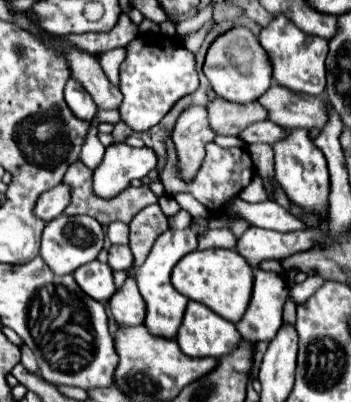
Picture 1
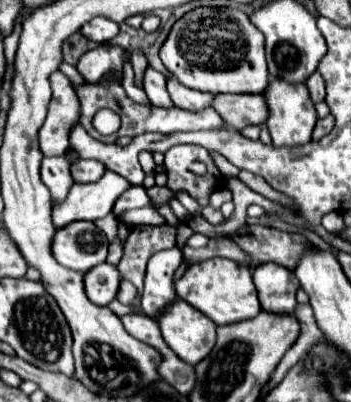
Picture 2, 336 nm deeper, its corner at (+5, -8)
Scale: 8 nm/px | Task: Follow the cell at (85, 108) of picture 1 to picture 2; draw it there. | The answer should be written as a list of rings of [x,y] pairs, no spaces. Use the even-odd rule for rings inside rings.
[[[59,70],[51,74],[53,98],[45,124],[39,128],[39,150],[43,156],[63,156],[69,148],[69,130],[79,120],[79,100],[73,84]]]

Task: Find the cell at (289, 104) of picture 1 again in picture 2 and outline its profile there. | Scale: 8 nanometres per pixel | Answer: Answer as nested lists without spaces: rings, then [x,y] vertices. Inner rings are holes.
[[[215,94],[211,108],[215,108],[223,122],[235,130],[267,120],[267,106],[261,94]]]

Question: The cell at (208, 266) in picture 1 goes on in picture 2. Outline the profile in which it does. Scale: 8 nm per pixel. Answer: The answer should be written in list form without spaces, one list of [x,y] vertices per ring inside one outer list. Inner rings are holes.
[[[211,258],[211,260],[189,266],[183,278],[175,284],[175,292],[179,298],[189,302],[193,308],[201,310],[219,326],[249,320],[261,312],[251,270],[227,258]]]

